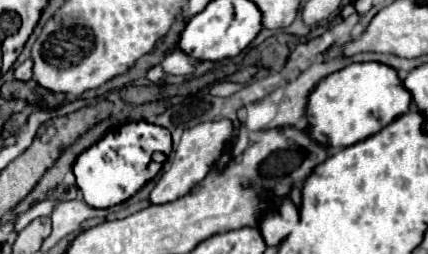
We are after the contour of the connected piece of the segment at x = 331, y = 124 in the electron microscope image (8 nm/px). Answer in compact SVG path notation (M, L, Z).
M351 63L345 69L323 77L315 85L315 89L309 93L307 107L305 107L307 133L321 147L345 149L345 147L351 147L351 145L379 133L387 123L391 123L393 119L403 115L409 109L409 103L411 103L411 93L401 85L395 69L383 67L383 63Z

